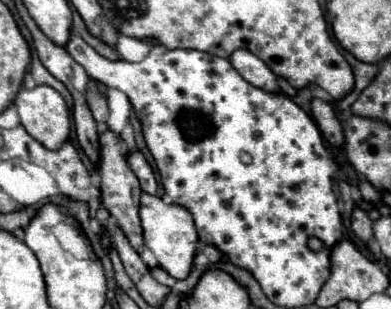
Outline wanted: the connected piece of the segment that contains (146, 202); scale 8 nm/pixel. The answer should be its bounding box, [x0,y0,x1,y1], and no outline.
[139,193,197,279]

